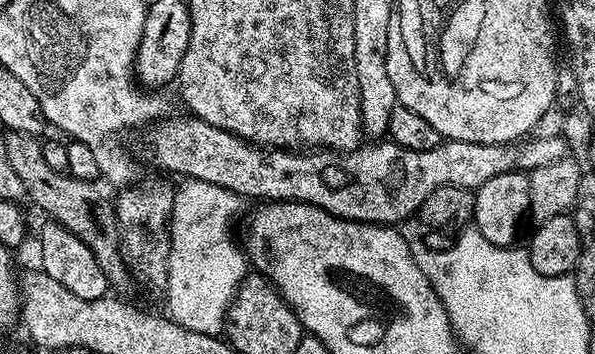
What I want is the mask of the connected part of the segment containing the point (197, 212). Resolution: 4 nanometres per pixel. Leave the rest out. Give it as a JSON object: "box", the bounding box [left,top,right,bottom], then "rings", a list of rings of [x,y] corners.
{"box":[164,178,248,336],"rings":[[[186,178],[179,181],[174,191],[174,207],[170,213],[170,255],[168,256],[168,272],[166,273],[166,284],[164,293],[166,293],[166,302],[170,305],[168,311],[169,317],[178,325],[200,334],[210,334],[218,336],[223,333],[226,324],[226,309],[230,307],[230,301],[234,299],[234,293],[238,291],[238,285],[248,273],[248,259],[244,253],[243,247],[234,243],[234,217],[241,212],[244,206],[243,199],[234,194],[228,188],[220,188],[216,184],[208,184],[204,180],[196,180],[195,178]]]}

